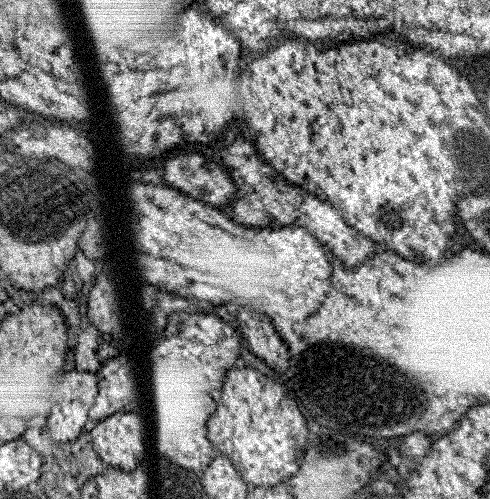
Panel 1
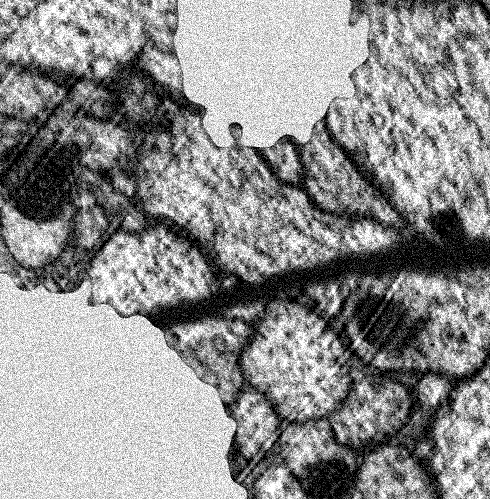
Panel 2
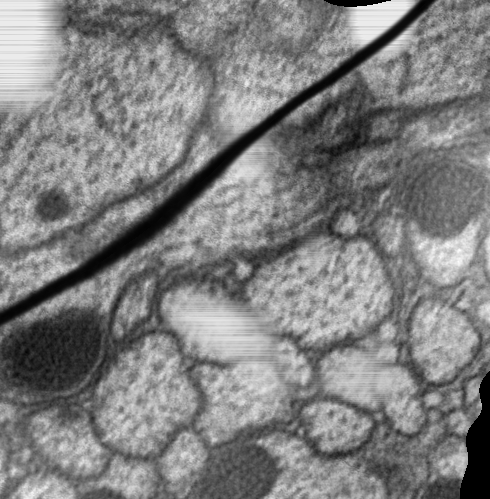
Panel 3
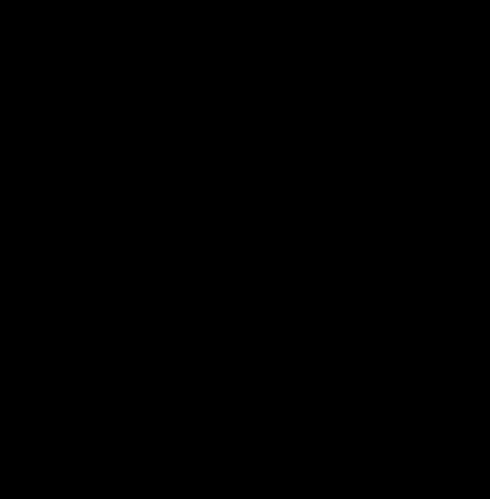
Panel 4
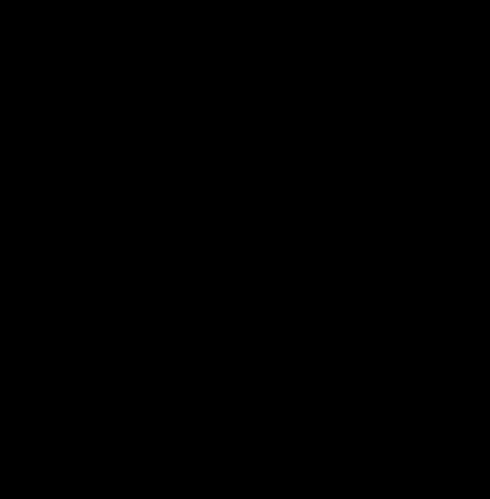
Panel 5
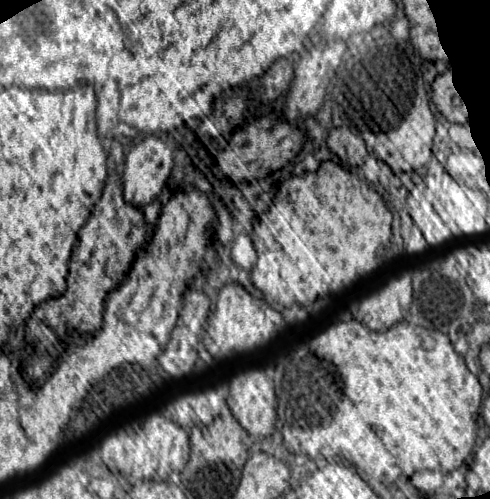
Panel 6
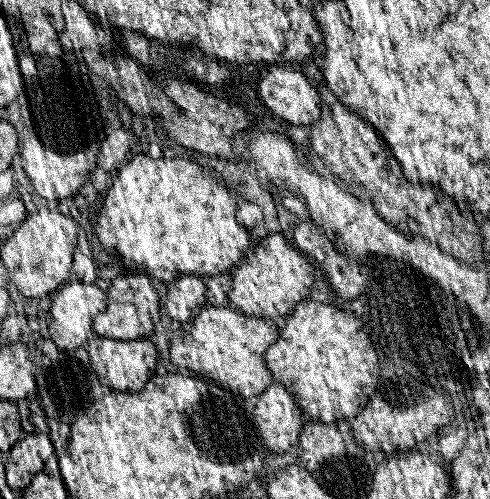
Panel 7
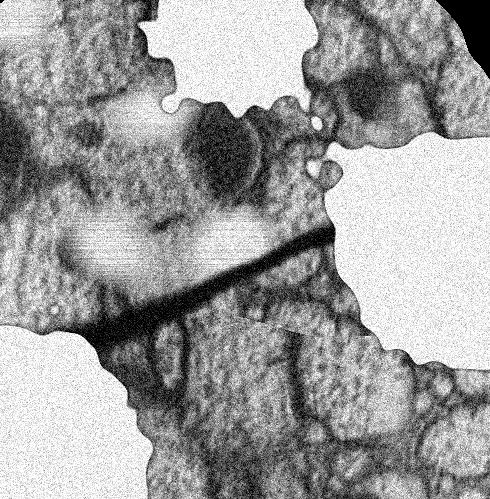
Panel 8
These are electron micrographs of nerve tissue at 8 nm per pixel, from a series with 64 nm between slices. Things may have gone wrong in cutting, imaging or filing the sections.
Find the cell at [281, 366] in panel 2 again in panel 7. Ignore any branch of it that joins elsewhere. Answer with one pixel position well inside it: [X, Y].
[323, 357]

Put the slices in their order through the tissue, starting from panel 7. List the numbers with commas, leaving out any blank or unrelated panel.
7, 6, 1, 3, 8, 2

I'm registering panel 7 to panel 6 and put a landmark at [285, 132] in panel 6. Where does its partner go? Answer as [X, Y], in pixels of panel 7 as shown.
[167, 116]

